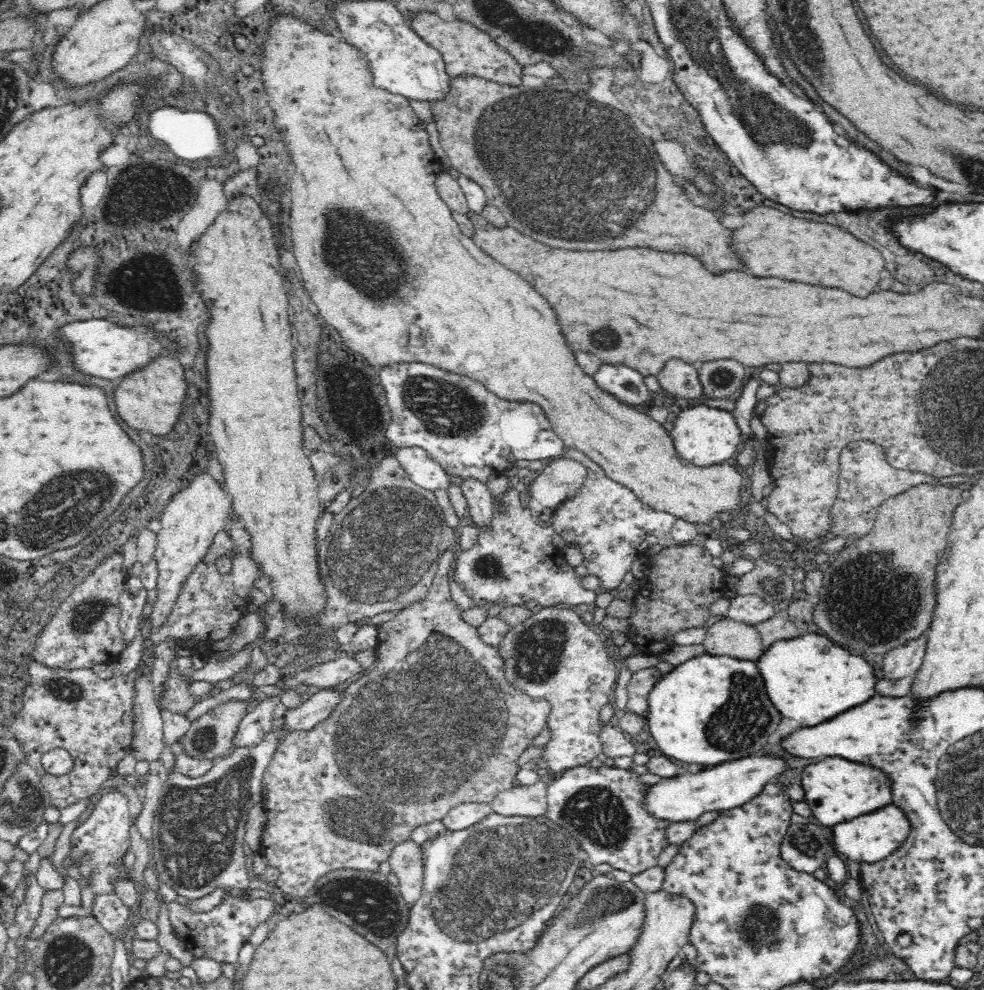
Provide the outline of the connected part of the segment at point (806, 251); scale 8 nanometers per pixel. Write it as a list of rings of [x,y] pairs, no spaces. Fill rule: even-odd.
[[[756,206],[750,212],[742,214],[744,226],[734,229],[732,239],[735,240],[735,250],[742,256],[745,270],[750,266],[756,276],[778,276],[784,280],[798,280],[806,284],[822,284],[830,288],[844,288],[856,296],[868,296],[874,292],[876,284],[880,282],[880,272],[884,270],[882,254],[872,248],[870,244],[858,240],[850,232],[842,230],[834,224],[802,220],[790,214],[784,214],[770,206]]]

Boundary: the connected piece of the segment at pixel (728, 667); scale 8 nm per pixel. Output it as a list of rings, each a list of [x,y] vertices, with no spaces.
[[[697,655],[672,669],[654,684],[654,688],[650,691],[648,696],[648,725],[651,736],[654,738],[657,748],[662,752],[662,754],[670,757],[676,762],[696,762],[696,764],[720,764],[720,762],[728,762],[728,760],[734,760],[734,758],[744,758],[744,756],[752,756],[752,754],[758,754],[758,752],[766,752],[768,748],[772,748],[770,744],[770,736],[776,732],[780,720],[784,716],[780,716],[780,712],[776,710],[776,706],[772,704],[772,700],[768,698],[766,694],[766,686],[764,686],[764,680],[762,680],[762,674],[758,672],[758,666],[756,662],[752,660],[742,660],[731,656],[714,656],[707,655]]]

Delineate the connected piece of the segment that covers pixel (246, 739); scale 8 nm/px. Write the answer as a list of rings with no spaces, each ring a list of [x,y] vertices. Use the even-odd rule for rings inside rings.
[[[268,696],[262,702],[258,702],[238,724],[236,734],[232,738],[232,746],[228,749],[234,750],[238,746],[251,747],[259,744],[275,727],[272,716],[278,704],[280,704],[280,696]]]

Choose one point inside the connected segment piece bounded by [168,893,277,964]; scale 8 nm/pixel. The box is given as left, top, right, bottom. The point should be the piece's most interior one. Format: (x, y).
(218, 934)

